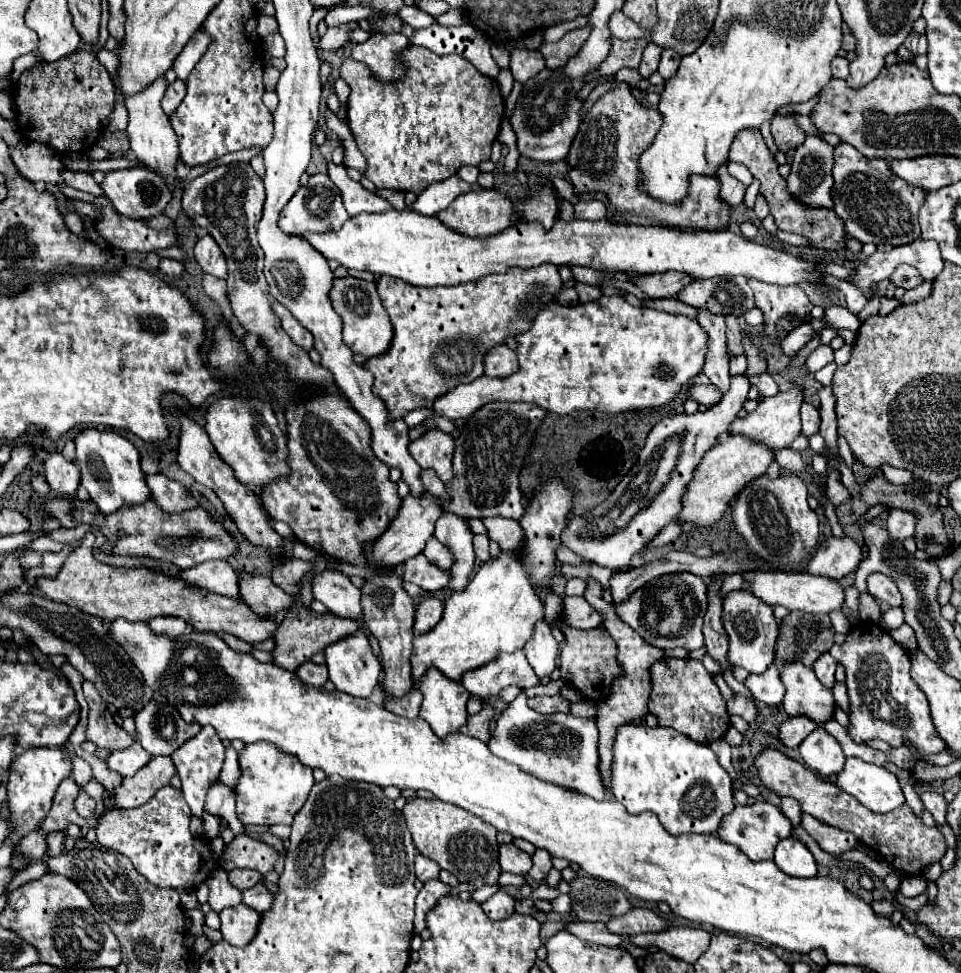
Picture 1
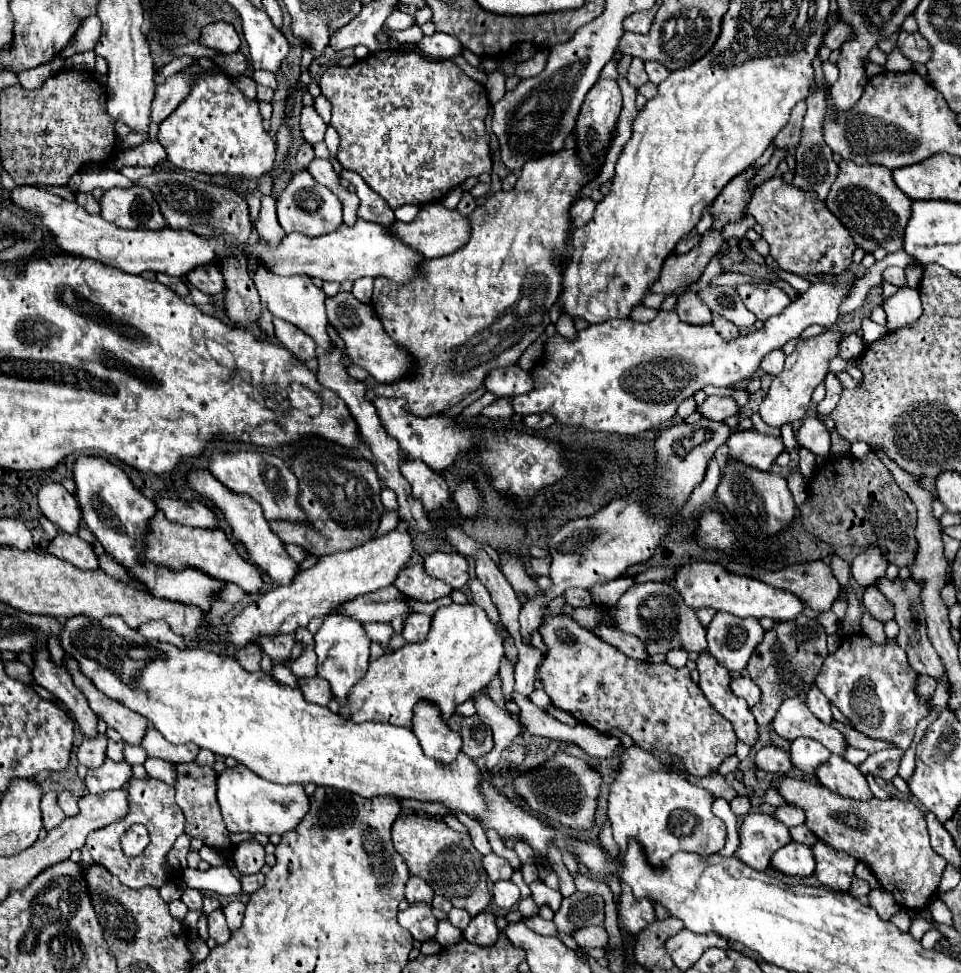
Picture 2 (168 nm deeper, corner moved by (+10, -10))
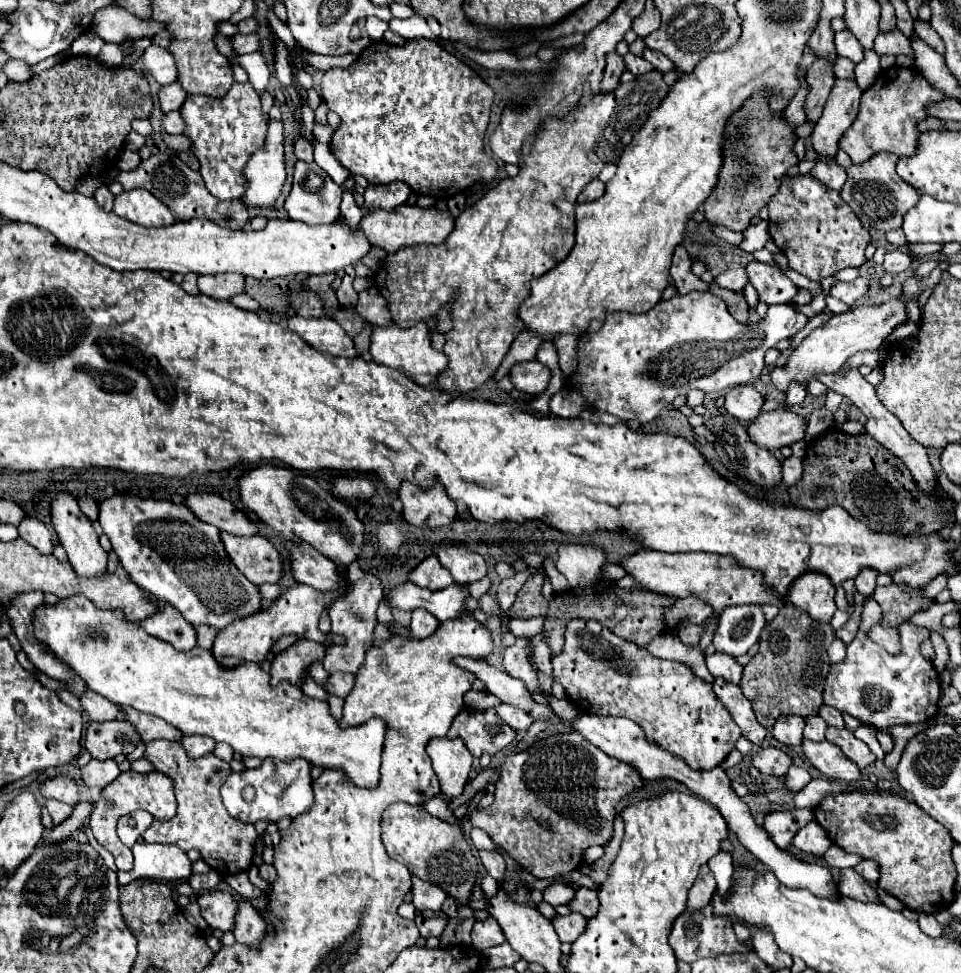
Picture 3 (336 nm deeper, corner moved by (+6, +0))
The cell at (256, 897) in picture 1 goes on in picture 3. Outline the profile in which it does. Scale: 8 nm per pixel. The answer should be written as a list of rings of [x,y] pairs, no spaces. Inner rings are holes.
[[[238,899],[236,925],[234,925],[232,933],[234,933],[236,941],[248,943],[248,945],[258,945],[260,937],[264,937],[264,933],[266,933],[264,919],[256,911],[256,907],[246,899]]]

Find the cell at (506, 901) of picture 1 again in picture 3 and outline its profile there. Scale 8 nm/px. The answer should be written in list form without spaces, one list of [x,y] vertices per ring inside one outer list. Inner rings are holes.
[[[488,917],[488,919],[482,919],[482,921],[476,921],[474,927],[472,927],[472,945],[482,951],[482,949],[488,949],[488,947],[496,947],[496,945],[502,945],[506,941],[498,921],[494,917]]]

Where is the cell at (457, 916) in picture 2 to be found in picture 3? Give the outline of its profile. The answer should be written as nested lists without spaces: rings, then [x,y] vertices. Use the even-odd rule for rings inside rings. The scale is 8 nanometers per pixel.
[[[417,915],[414,921],[419,929],[420,936],[427,939],[429,937],[440,937],[449,921],[449,918],[436,916],[425,918],[421,915]]]

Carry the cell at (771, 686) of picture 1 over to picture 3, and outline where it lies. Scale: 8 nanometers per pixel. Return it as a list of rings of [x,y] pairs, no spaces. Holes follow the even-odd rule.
[[[714,653],[714,655],[708,655],[706,657],[706,667],[708,671],[716,677],[724,677],[726,681],[734,683],[734,685],[740,685],[742,681],[742,671],[744,667],[730,655],[724,655],[724,653]]]

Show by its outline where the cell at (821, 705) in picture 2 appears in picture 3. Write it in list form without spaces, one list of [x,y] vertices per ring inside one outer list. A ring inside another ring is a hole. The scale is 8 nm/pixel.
[[[822,705],[818,715],[828,723],[828,725],[834,725],[834,727],[844,727],[844,721],[842,721],[842,713],[836,709],[836,707],[830,707],[830,705]]]

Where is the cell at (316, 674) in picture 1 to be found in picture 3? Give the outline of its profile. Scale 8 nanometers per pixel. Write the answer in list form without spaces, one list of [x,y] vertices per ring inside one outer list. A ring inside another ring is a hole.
[[[332,673],[324,685],[326,693],[336,695],[336,697],[346,697],[352,691],[354,685],[354,675],[352,673]]]

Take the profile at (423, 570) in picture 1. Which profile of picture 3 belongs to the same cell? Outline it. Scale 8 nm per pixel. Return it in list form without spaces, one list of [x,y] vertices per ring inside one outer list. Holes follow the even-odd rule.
[[[428,557],[424,559],[418,567],[414,567],[408,575],[408,579],[420,587],[426,587],[426,589],[432,589],[432,591],[438,591],[438,589],[446,589],[448,585],[454,583],[452,575],[448,573],[446,567],[440,565],[438,557]]]

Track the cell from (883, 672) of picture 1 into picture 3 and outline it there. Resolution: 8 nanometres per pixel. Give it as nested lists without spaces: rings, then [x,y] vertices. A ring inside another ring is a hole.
[[[868,597],[860,629],[846,649],[846,659],[830,665],[824,683],[824,703],[840,709],[842,713],[850,713],[862,723],[870,723],[874,727],[924,723],[936,717],[938,699],[942,691],[938,671],[930,661],[920,657],[920,641],[928,639],[928,629],[916,627],[912,623],[900,623],[898,637],[902,649],[900,653],[890,655],[868,635],[872,625],[880,625],[882,619],[884,617],[880,605]]]

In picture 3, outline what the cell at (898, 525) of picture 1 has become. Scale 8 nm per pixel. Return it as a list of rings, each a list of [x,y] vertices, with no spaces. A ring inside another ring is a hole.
[[[864,567],[860,573],[858,573],[858,577],[854,579],[856,581],[856,589],[862,593],[862,595],[870,595],[872,591],[874,591],[874,587],[876,587],[876,577],[878,577],[880,573],[876,571],[876,569],[872,569],[872,567]]]

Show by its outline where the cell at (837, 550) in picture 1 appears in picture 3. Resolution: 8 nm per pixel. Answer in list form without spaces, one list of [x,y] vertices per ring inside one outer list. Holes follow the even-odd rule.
[[[818,571],[802,573],[794,579],[794,583],[788,589],[788,601],[820,621],[832,619],[836,611],[834,595],[836,585],[830,581],[828,575],[824,577],[824,573]]]

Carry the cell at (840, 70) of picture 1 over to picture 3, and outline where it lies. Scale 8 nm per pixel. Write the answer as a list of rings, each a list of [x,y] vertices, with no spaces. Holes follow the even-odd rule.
[[[838,57],[834,63],[834,75],[836,77],[854,77],[854,63],[846,57]]]

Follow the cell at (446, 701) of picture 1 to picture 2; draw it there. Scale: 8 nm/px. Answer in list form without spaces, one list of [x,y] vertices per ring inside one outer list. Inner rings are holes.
[[[420,701],[414,709],[414,735],[418,737],[426,757],[448,765],[462,751],[462,739],[440,719],[440,711],[426,701]]]

